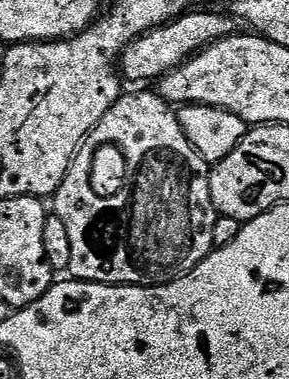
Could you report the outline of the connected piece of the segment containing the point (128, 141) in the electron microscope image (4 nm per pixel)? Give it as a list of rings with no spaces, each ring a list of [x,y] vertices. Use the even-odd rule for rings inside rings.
[[[132,90],[129,94],[121,94],[118,102],[114,102],[114,106],[110,106],[110,110],[106,110],[106,114],[102,118],[102,122],[98,122],[98,126],[94,126],[94,130],[84,139],[84,145],[78,149],[75,158],[72,159],[70,170],[66,174],[66,178],[62,182],[62,186],[58,186],[54,197],[54,215],[62,222],[62,226],[66,226],[66,234],[70,234],[70,262],[67,271],[70,273],[71,279],[88,280],[92,284],[168,284],[171,280],[178,279],[179,276],[187,276],[192,272],[197,264],[208,255],[213,247],[212,243],[212,224],[208,216],[204,213],[204,208],[200,205],[200,199],[203,201],[208,194],[208,176],[196,176],[196,164],[201,163],[200,155],[197,154],[190,146],[190,142],[186,138],[186,134],[180,128],[179,115],[174,111],[173,105],[169,104],[163,96],[155,91],[144,92],[148,90]],[[112,144],[115,148],[120,148],[122,154],[128,163],[128,177],[126,178],[126,186],[122,186],[122,190],[118,190],[118,194],[114,194],[110,198],[102,198],[94,192],[91,182],[92,159],[96,151],[102,146]]]

